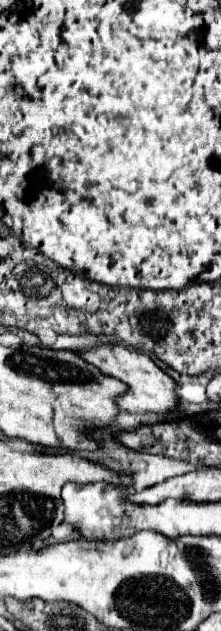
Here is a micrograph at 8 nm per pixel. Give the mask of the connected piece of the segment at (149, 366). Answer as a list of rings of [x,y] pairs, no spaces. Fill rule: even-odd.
[[[95,345],[91,349],[75,349],[75,353],[85,359],[87,363],[95,365],[103,375],[115,377],[127,385],[127,391],[117,397],[117,405],[129,413],[157,413],[157,415],[171,415],[177,411],[177,397],[175,397],[175,381],[163,373],[149,355],[127,349],[123,345]]]

